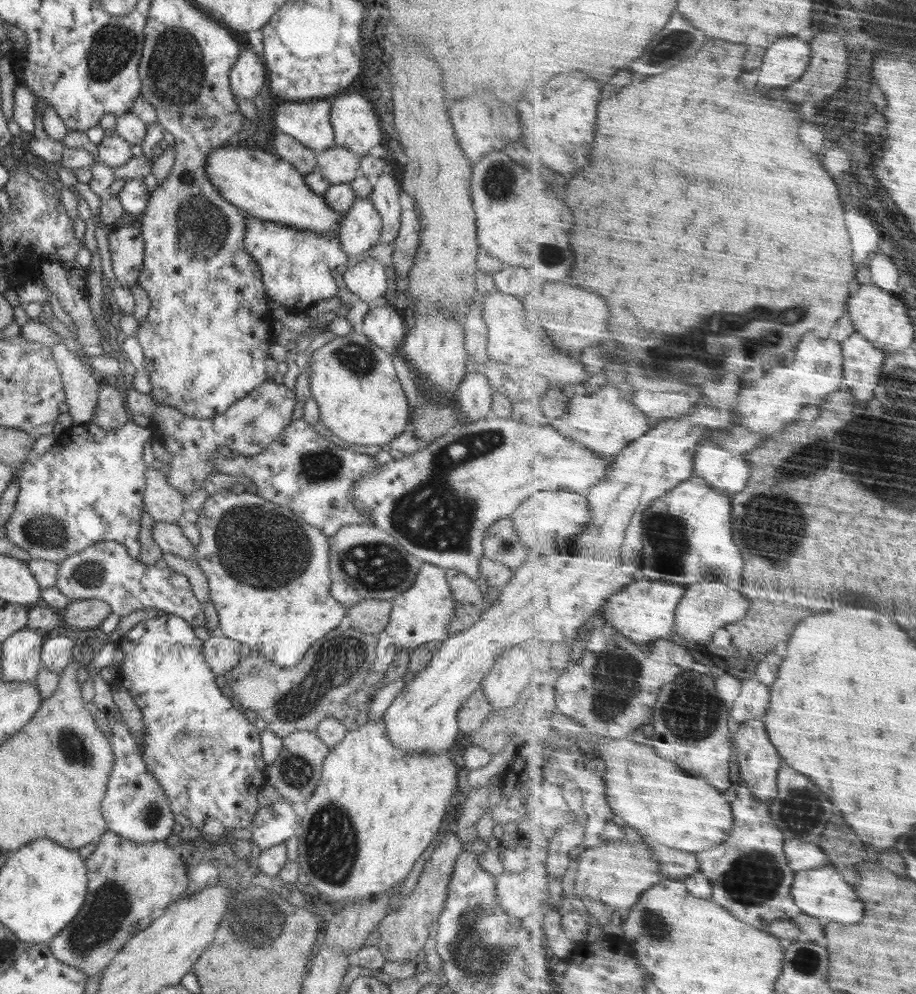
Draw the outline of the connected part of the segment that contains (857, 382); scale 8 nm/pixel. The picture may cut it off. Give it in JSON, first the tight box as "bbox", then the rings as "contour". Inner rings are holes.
{"bbox":[843,332,888,400],"contour":[[[855,332],[843,342],[846,376],[843,389],[852,389],[856,399],[872,400],[884,372],[888,354],[876,347],[864,333]]]}

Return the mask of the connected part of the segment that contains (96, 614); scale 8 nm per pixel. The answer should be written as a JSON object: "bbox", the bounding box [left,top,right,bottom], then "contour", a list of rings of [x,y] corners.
{"bbox":[61,599,111,633],"contour":[[[80,599],[71,601],[62,613],[64,614],[61,620],[62,625],[72,630],[92,633],[111,613],[111,608],[102,600]]]}

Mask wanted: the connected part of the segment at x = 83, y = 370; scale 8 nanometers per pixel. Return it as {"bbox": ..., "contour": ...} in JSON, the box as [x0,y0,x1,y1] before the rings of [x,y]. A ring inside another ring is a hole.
{"bbox":[51,336,101,426],"contour":[[[60,336],[58,343],[52,345],[51,353],[55,365],[62,375],[65,402],[68,404],[68,413],[72,417],[72,426],[83,425],[90,422],[98,404],[98,392],[101,383],[89,370],[85,362],[80,361],[70,352],[68,346]]]}

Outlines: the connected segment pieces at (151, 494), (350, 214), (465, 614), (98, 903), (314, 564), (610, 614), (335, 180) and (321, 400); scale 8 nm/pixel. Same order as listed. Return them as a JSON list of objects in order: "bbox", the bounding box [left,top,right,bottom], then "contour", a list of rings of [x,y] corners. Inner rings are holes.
[{"bbox":[143,466,187,523],"contour":[[[150,466],[146,470],[146,488],[143,496],[145,510],[154,521],[180,523],[187,504],[184,493],[172,487],[166,472]]]},{"bbox":[339,199,383,259],"contour":[[[357,199],[352,209],[342,216],[339,242],[354,259],[380,243],[383,221],[374,204],[368,199]]]},{"bbox":[446,569,485,637],"contour":[[[447,569],[446,581],[450,583],[454,595],[454,618],[448,624],[449,637],[470,628],[484,612],[485,595],[476,581],[466,573]]]},{"bbox":[48,831,190,978],"contour":[[[106,831],[96,842],[96,849],[85,859],[88,867],[88,892],[80,912],[68,927],[60,930],[48,943],[56,959],[64,964],[78,968],[86,977],[92,978],[104,970],[118,954],[123,944],[137,931],[138,922],[146,917],[155,916],[168,905],[176,903],[186,893],[190,882],[186,862],[182,858],[183,847],[174,848],[164,841],[134,843],[118,833]]]},{"bbox":[193,488,348,668],"contour":[[[224,488],[211,494],[200,509],[198,521],[193,525],[197,539],[196,560],[202,572],[206,575],[208,588],[210,589],[210,599],[215,605],[219,617],[219,627],[222,629],[223,636],[236,640],[246,652],[264,656],[272,664],[276,664],[277,667],[292,668],[297,666],[298,662],[302,660],[310,649],[310,646],[321,640],[332,629],[340,626],[342,618],[347,616],[348,608],[344,607],[344,603],[340,603],[330,593],[330,584],[332,584],[333,580],[330,578],[330,543],[328,543],[328,537],[320,529],[302,520],[299,514],[292,509],[267,501],[258,493],[253,494],[243,491],[238,494],[238,492],[233,492],[232,488]]]},{"bbox":[599,576,688,645],"contour":[[[640,576],[622,592],[611,596],[606,612],[599,614],[602,620],[618,627],[625,636],[632,638],[637,644],[649,645],[652,641],[666,637],[674,637],[676,614],[680,603],[688,592],[688,586],[671,581],[652,580]]]},{"bbox":[316,146,362,184],"contour":[[[332,146],[323,151],[316,152],[318,158],[318,167],[316,172],[328,180],[331,184],[352,183],[359,176],[359,169],[362,156],[346,149],[344,147]]]},{"bbox":[308,333,410,446],"contour":[[[348,333],[331,339],[326,345],[312,353],[308,362],[312,374],[310,374],[310,394],[316,402],[320,411],[320,418],[326,428],[338,436],[339,439],[352,445],[380,446],[389,443],[400,436],[410,418],[410,403],[404,393],[402,383],[398,380],[391,353],[382,347],[372,343],[364,333]]]}]

